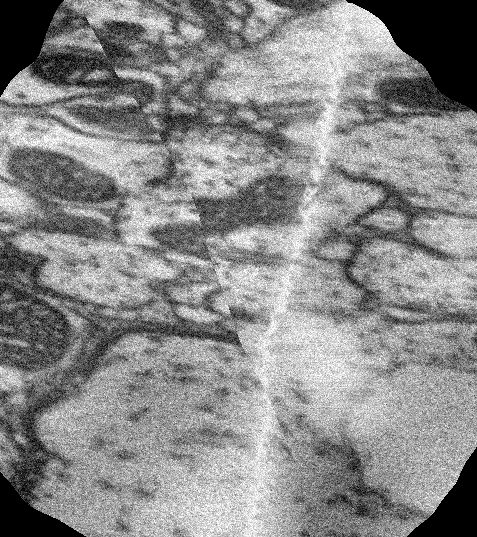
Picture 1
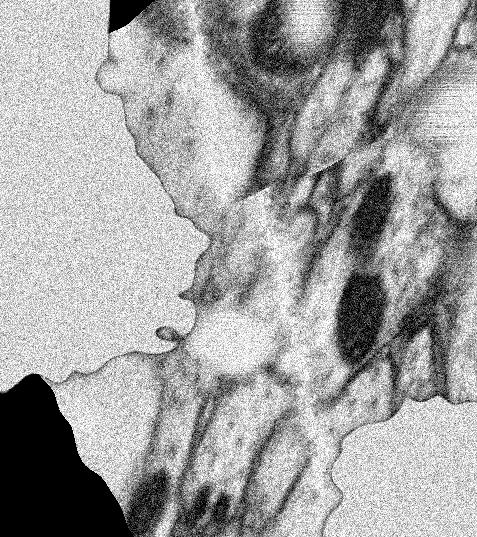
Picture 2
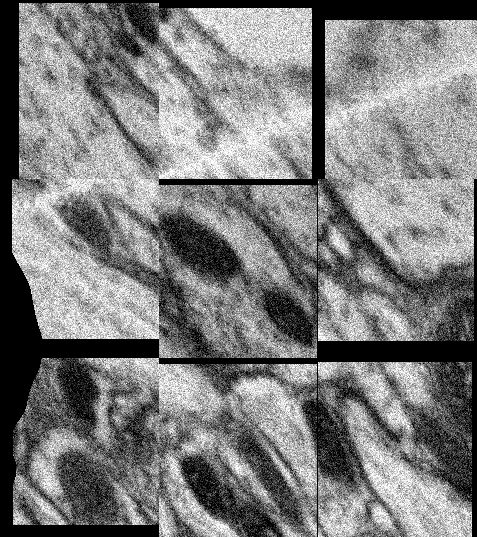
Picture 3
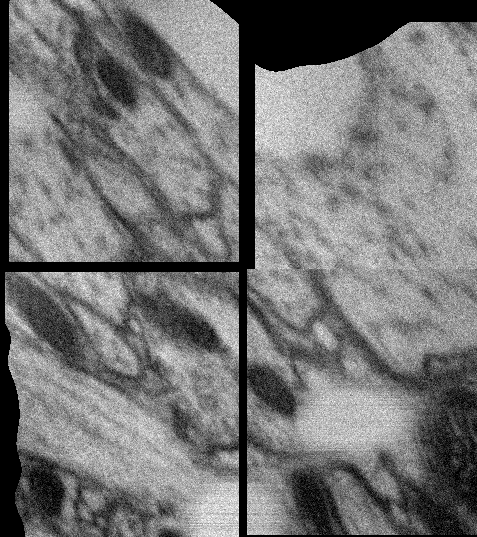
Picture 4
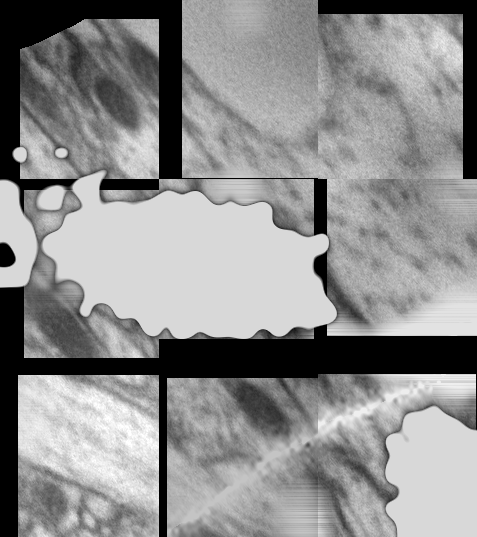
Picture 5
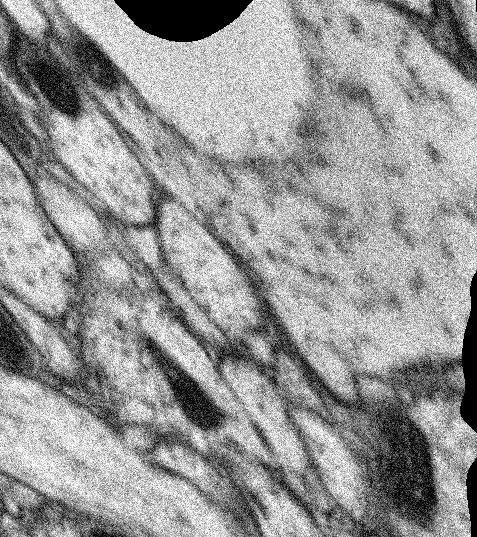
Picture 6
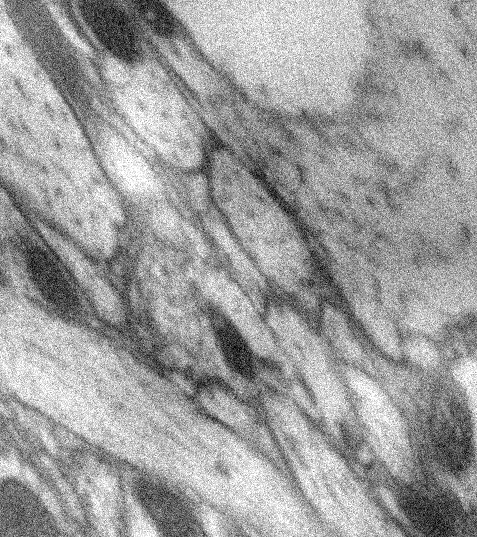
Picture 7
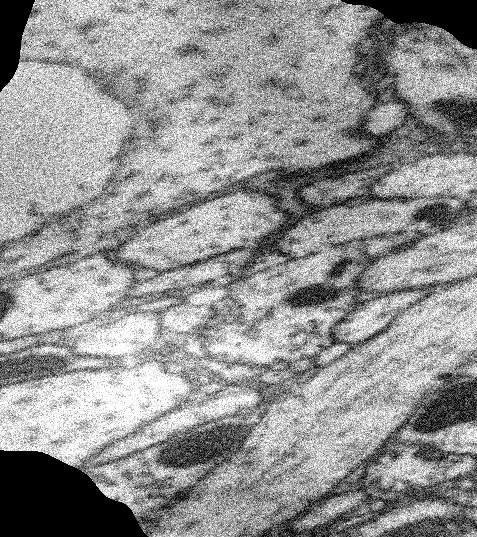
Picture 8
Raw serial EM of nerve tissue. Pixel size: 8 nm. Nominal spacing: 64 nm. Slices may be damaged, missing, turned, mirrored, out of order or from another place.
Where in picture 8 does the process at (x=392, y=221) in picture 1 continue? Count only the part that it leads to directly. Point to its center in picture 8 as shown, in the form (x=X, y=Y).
(x=183, y=318)

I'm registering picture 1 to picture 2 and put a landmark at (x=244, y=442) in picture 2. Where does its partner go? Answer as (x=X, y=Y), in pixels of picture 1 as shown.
(x=422, y=271)

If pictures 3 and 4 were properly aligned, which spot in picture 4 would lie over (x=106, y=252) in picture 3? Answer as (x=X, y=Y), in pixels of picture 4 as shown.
(x=70, y=354)

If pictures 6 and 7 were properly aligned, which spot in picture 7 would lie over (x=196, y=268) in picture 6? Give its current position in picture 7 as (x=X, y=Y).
(x=243, y=216)

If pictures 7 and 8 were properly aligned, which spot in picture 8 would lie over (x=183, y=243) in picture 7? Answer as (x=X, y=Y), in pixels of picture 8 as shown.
(x=197, y=314)

